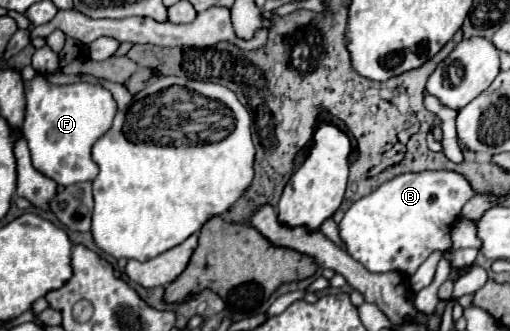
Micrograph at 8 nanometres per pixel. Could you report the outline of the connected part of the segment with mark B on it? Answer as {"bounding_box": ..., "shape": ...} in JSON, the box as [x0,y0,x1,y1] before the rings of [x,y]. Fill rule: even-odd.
{"bounding_box":[339,172,475,278],"shape":[[[407,172],[357,200],[343,216],[339,232],[349,256],[369,272],[399,272],[411,278],[433,254],[451,248],[451,228],[463,206],[475,196],[469,180],[459,172]]]}

